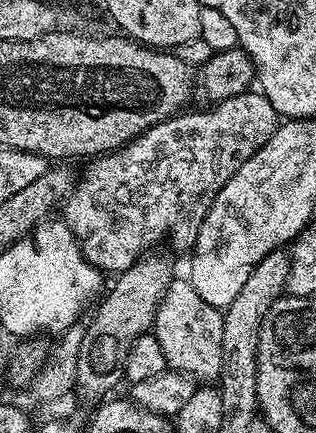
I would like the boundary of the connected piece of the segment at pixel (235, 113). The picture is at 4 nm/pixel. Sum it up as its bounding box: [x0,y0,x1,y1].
[63,92,279,272]

